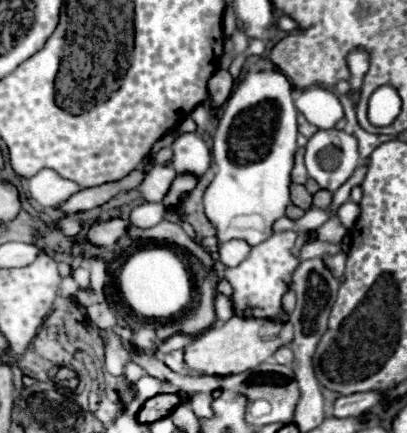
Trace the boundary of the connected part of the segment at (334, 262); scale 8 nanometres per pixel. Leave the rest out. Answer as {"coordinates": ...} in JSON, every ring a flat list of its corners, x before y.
{"coordinates":[[340,252,340,254,336,254,336,256,326,256,326,258,324,258,324,262,326,262,326,266,332,270,332,274,334,274,336,278,340,278,340,276,344,274,346,254,344,254,344,252]]}

